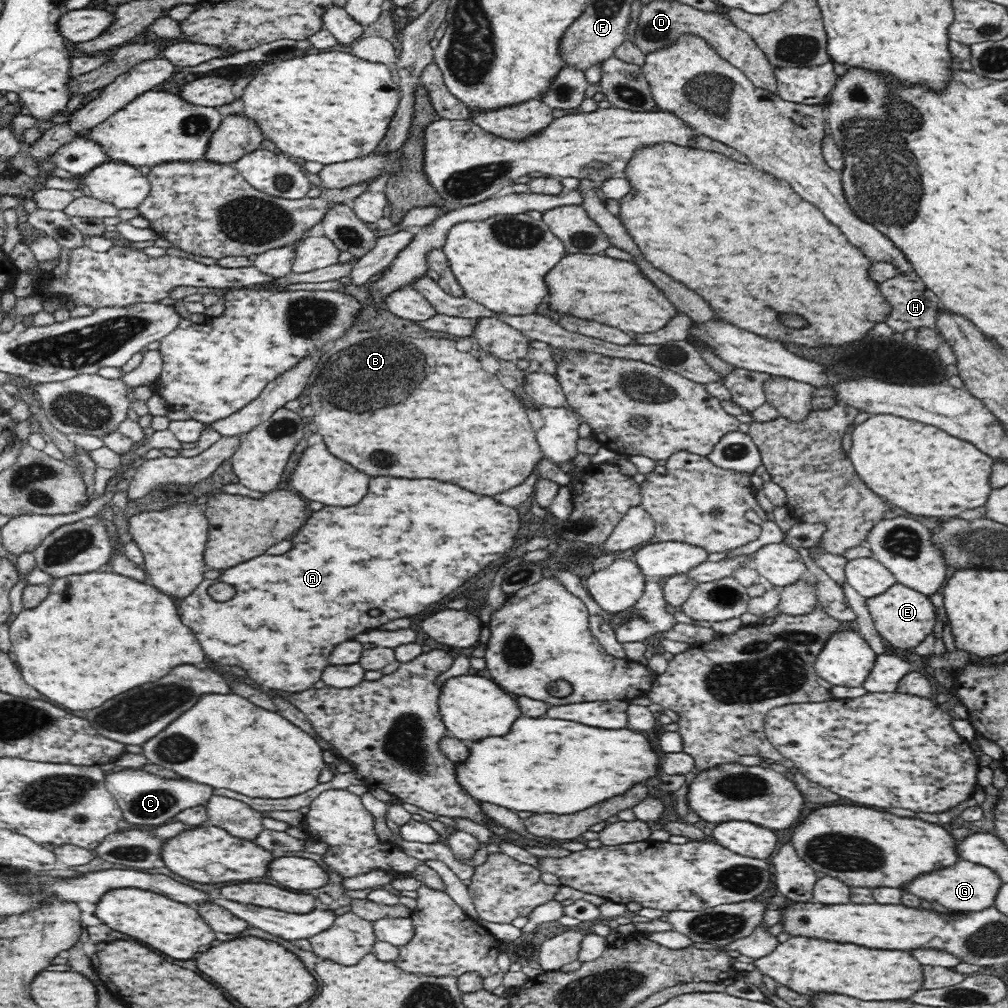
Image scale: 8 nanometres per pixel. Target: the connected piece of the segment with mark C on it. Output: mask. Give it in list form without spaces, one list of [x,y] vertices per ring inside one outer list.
[[[125,769],[120,772],[108,772],[105,775],[106,788],[112,793],[123,819],[130,825],[161,826],[170,818],[176,817],[182,810],[206,806],[211,800],[212,787],[188,779],[166,779],[150,774],[145,769]]]

